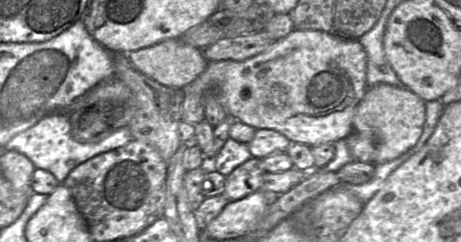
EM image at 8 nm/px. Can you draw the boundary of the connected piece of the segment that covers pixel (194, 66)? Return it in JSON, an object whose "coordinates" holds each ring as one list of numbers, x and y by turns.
{"coordinates":[[180,38,167,39,127,55,131,65,144,75,164,86,180,89,195,80,208,64,201,49,183,43]]}

